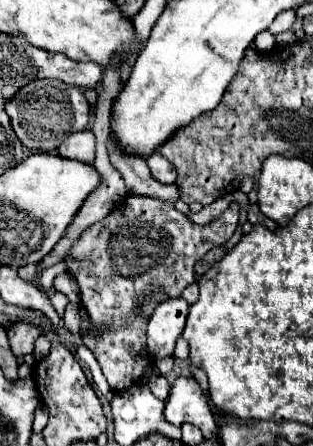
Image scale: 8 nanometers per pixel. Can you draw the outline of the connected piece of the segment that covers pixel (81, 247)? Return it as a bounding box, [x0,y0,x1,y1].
[65,195,239,391]

